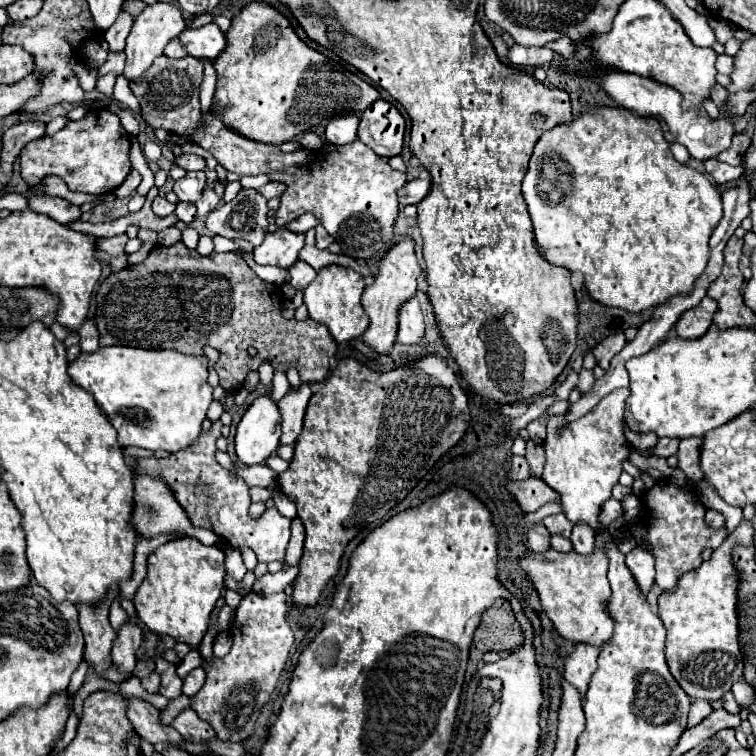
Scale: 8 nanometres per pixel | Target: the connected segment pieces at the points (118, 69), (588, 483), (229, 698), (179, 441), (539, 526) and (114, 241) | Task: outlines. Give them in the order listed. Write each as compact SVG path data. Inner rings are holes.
M111 52L108 54L107 61L101 66L99 70L99 77L115 72L115 74L121 74L124 70L126 56L124 52Z
M629 388L615 390L605 396L589 414L561 428L561 416L551 416L547 424L547 440L545 440L545 472L543 480L549 488L553 488L559 498L565 516L573 522L585 522L593 528L595 536L601 532L599 512L605 500L611 498L611 488L619 482L623 472L621 462L627 460L633 452L633 446L625 438L623 430L623 410L625 400L629 396ZM561 428L561 430L559 430Z
M249 592L241 598L231 624L233 646L223 658L211 658L201 662L207 680L203 688L191 696L191 708L197 716L209 722L219 740L243 742L253 734L253 726L259 718L263 704L269 700L281 670L289 658L293 646L293 632L287 624L287 594L257 594Z
M101 346L95 352L81 352L69 362L69 376L73 382L95 396L97 406L117 430L117 442L127 446L139 446L149 450L177 452L187 448L201 434L207 408L213 402L213 388L207 384L207 358L187 356L177 350L135 350L127 346Z
M537 522L527 532L527 548L533 552L545 552L549 550L549 532L543 526L543 522Z
M121 234L121 236L113 236L113 238L97 238L97 250L103 250L107 252L109 256L119 256L119 254L125 254L125 244L127 244L127 234Z

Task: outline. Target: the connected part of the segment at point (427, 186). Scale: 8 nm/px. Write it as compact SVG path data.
M415 178L411 182L407 182L399 192L399 204L401 206L409 206L409 204L419 204L431 190L431 178Z

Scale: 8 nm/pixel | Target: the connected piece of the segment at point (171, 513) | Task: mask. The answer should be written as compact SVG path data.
M133 466L133 514L131 514L131 528L135 528L137 538L155 538L161 534L181 538L181 536L193 536L205 546L213 546L217 542L215 532L205 528L195 528L191 520L187 520L181 504L171 496L171 488L163 484L163 480L155 480L147 474L139 474Z

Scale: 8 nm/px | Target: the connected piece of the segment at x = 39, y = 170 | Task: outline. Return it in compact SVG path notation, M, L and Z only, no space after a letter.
M91 108L85 118L67 122L55 136L43 136L29 142L21 152L21 176L27 184L37 184L49 174L61 176L69 190L85 194L107 194L123 184L131 172L131 138L119 122L119 116L107 108Z

